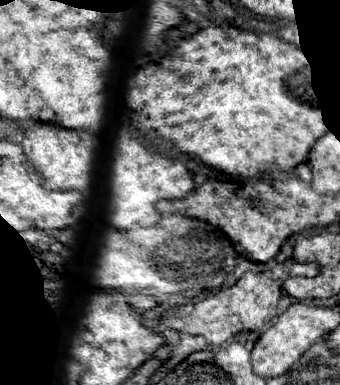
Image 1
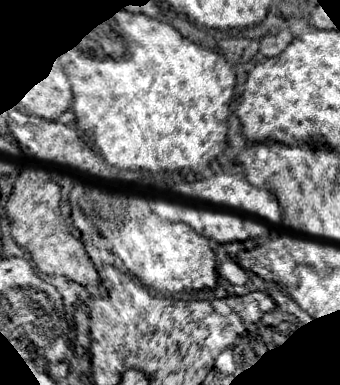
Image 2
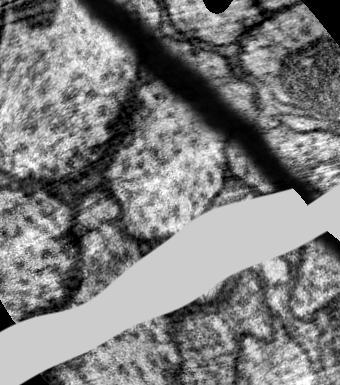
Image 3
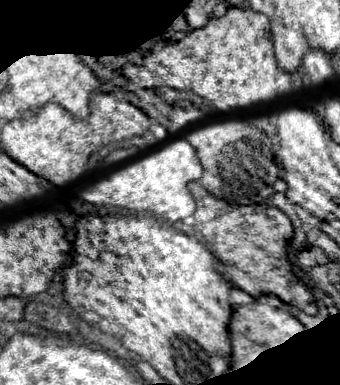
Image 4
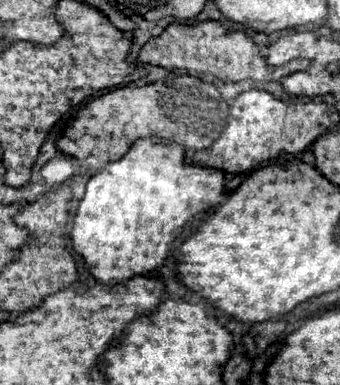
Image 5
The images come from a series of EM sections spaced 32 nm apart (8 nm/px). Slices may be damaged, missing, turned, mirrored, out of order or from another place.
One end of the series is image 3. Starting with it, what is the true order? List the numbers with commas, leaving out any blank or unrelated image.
3, 5, 2, 1, 4

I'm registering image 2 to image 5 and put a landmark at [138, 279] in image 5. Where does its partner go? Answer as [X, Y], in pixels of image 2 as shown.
[249, 175]

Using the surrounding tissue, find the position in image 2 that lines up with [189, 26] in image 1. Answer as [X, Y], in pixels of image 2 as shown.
[243, 77]

